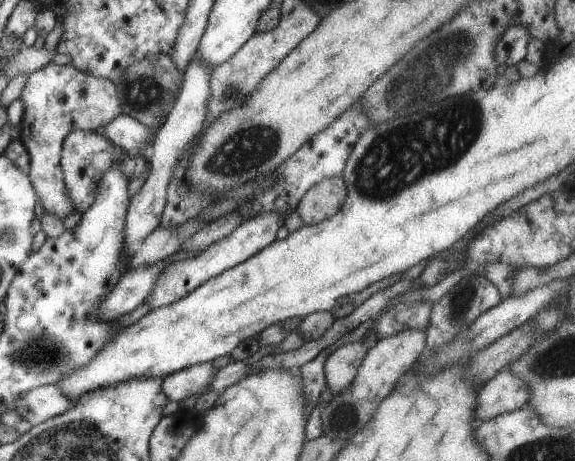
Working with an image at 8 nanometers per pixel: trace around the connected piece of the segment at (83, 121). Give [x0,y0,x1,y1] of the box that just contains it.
[18,62,121,220]

